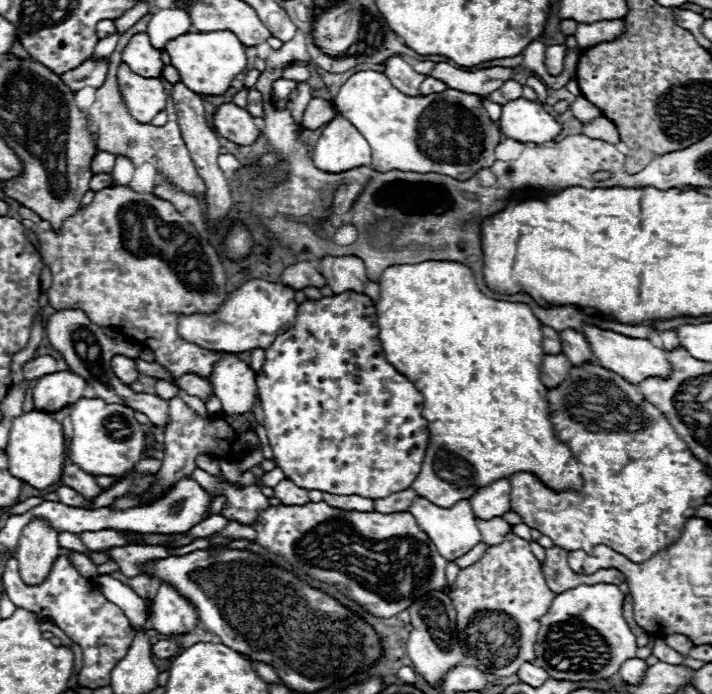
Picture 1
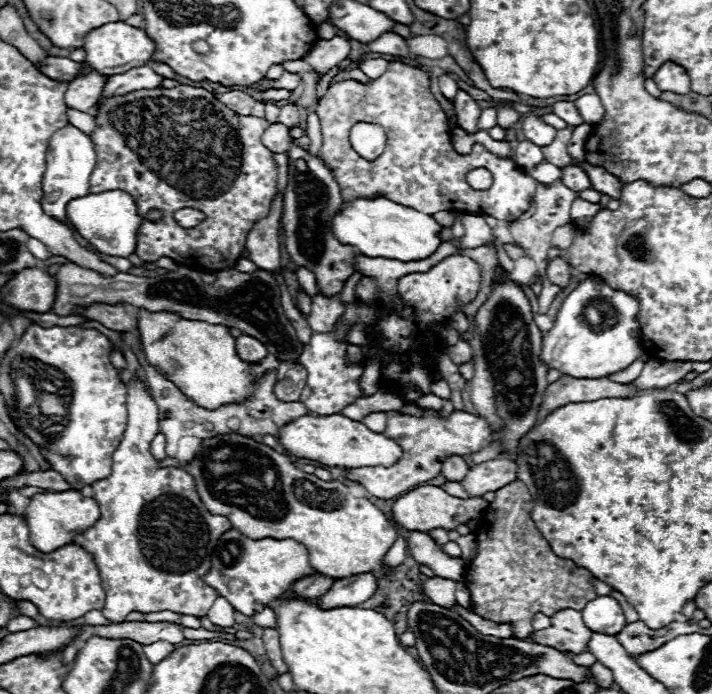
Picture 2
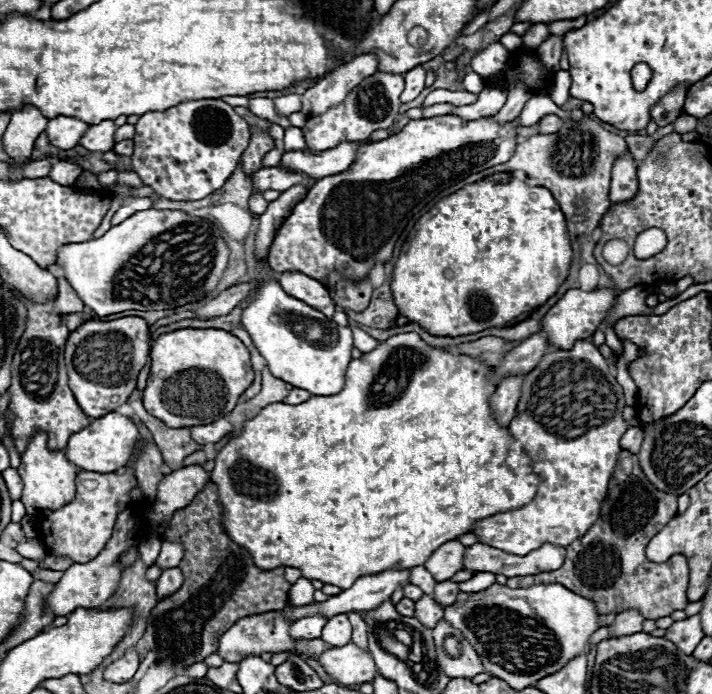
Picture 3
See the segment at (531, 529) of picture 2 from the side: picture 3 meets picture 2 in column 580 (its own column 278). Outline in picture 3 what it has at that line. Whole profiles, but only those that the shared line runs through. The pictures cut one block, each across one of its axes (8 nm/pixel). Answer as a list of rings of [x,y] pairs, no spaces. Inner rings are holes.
[[[206,482],[204,490],[196,494],[190,506],[178,510],[170,522],[168,532],[164,534],[164,540],[168,542],[180,542],[184,546],[184,558],[180,562],[180,570],[184,574],[182,588],[160,600],[156,608],[148,616],[148,628],[142,636],[146,642],[146,652],[154,652],[156,658],[162,660],[174,660],[182,662],[184,666],[192,666],[196,662],[202,662],[218,648],[218,638],[222,632],[226,632],[232,624],[236,624],[240,618],[248,614],[262,614],[270,610],[282,610],[288,604],[288,590],[290,584],[284,580],[284,566],[274,570],[260,570],[254,566],[250,554],[236,546],[222,528],[222,504],[218,500],[218,488],[212,482]]]

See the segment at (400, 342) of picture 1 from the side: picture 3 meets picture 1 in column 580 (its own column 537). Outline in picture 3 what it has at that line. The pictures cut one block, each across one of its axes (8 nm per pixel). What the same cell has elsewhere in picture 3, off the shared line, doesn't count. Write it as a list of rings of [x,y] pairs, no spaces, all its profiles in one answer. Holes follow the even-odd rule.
[[[414,332],[396,334],[376,346],[372,352],[356,358],[348,366],[344,390],[332,396],[310,396],[302,404],[274,402],[260,410],[256,418],[244,422],[242,432],[216,454],[216,466],[212,470],[212,482],[218,486],[218,496],[224,506],[224,530],[232,542],[246,548],[254,564],[262,570],[278,566],[292,566],[302,570],[302,578],[322,580],[338,588],[350,588],[358,578],[380,574],[386,570],[406,570],[422,566],[428,556],[448,540],[472,530],[476,520],[494,516],[526,506],[536,496],[540,478],[532,472],[532,462],[524,452],[514,446],[514,440],[506,428],[494,422],[488,398],[496,392],[496,386],[488,380],[490,366],[470,356],[454,356],[442,348],[432,348]]]

